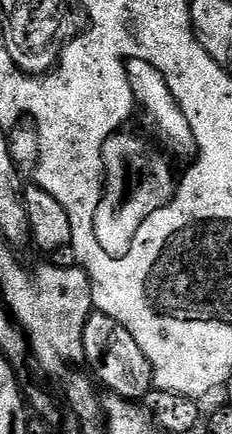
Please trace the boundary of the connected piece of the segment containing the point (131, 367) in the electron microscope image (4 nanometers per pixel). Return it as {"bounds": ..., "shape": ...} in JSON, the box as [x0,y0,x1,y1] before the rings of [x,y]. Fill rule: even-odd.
{"bounds":[84,312,154,402],"shape":[[[91,312],[84,329],[85,364],[95,380],[109,392],[127,401],[141,402],[153,388],[154,372],[151,363],[129,334],[128,329],[116,323],[111,316]],[[106,386],[106,387],[105,387]]]}

